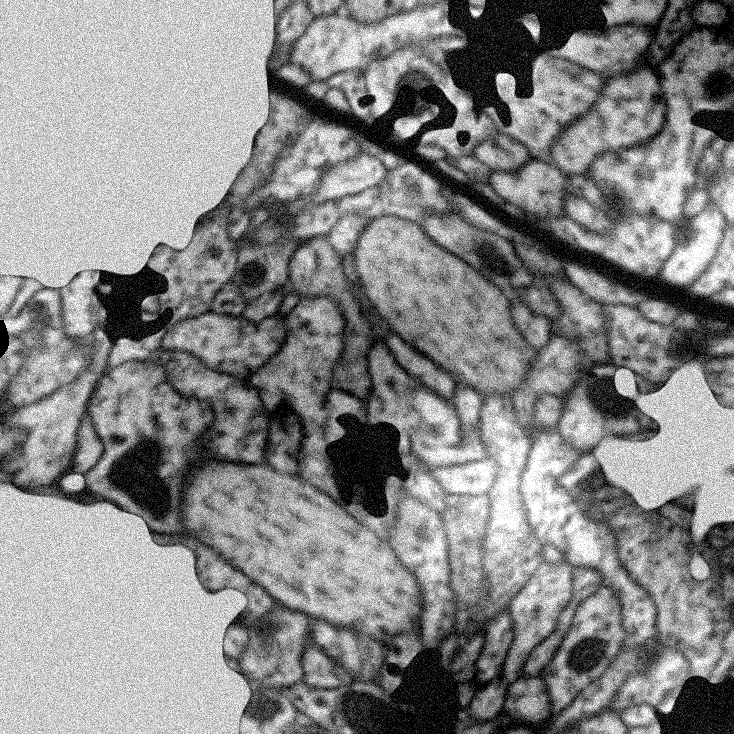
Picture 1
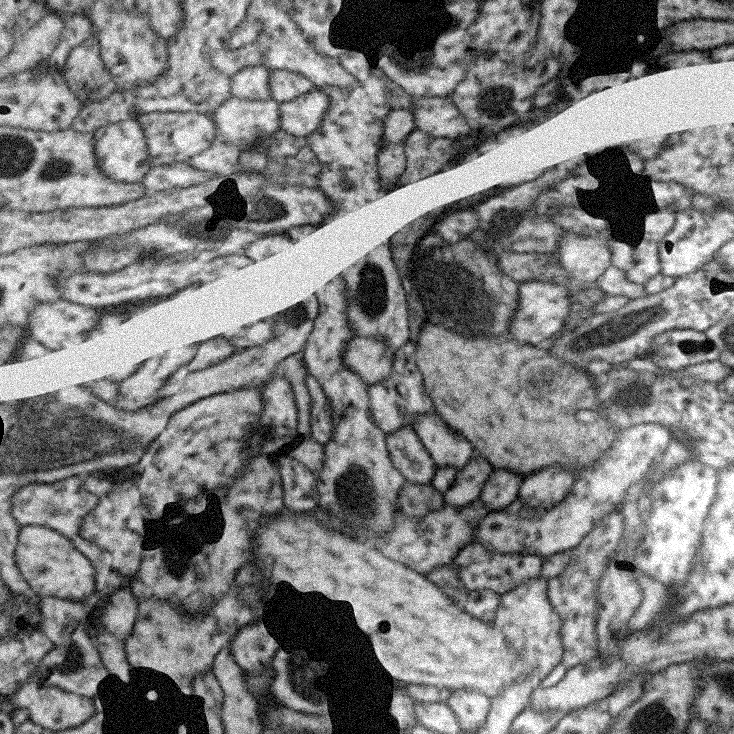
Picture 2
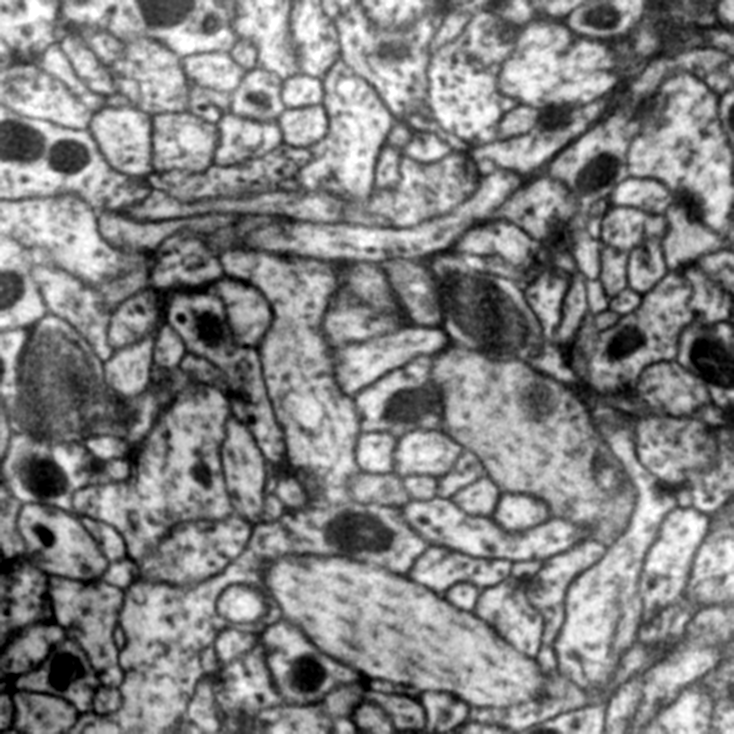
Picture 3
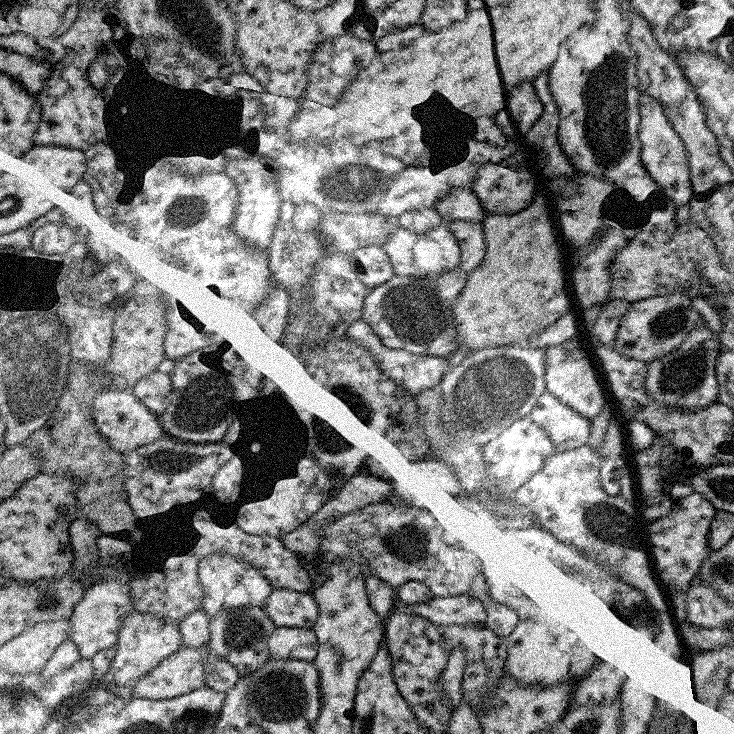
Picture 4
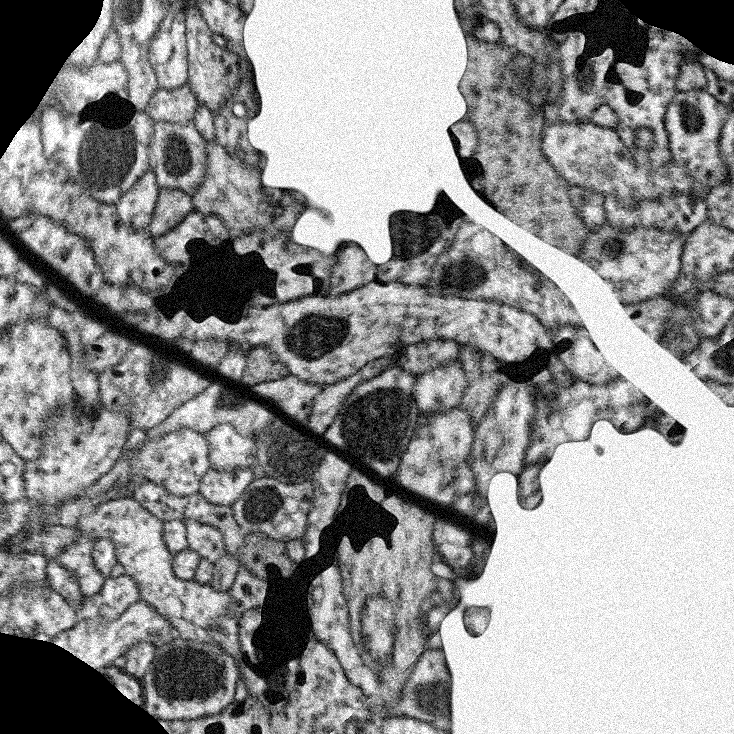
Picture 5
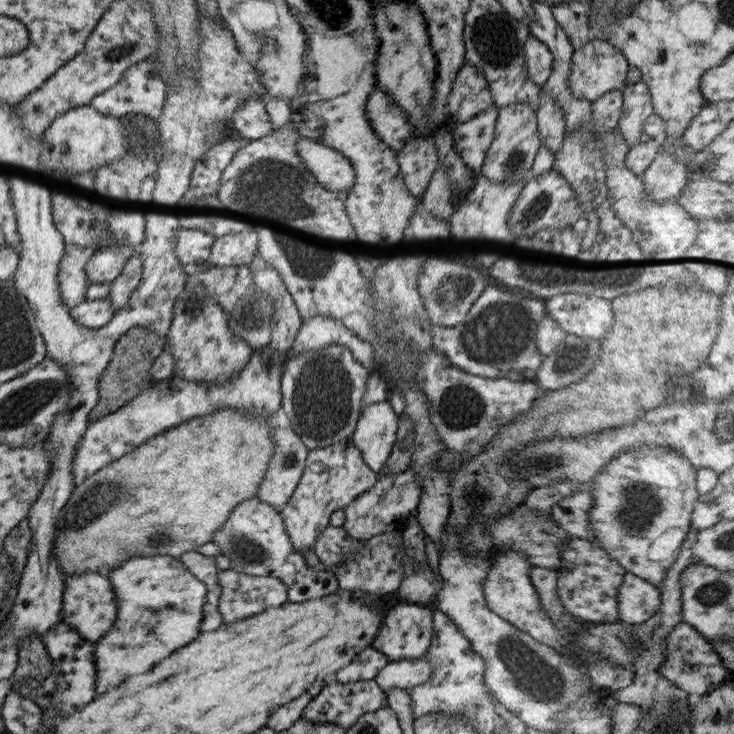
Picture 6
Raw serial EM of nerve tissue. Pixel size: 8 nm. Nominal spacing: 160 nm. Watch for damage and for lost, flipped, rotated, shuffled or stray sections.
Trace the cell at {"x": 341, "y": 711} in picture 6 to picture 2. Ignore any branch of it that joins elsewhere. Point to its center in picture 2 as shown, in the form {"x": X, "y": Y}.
{"x": 473, "y": 708}

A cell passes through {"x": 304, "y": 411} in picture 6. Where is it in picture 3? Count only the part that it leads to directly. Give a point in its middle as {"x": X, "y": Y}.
{"x": 406, "y": 400}

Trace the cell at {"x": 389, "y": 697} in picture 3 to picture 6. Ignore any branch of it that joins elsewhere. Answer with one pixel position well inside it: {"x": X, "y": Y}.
{"x": 410, "y": 673}

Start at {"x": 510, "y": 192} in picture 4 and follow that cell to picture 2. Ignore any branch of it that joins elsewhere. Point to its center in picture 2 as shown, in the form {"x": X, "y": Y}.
{"x": 548, "y": 488}

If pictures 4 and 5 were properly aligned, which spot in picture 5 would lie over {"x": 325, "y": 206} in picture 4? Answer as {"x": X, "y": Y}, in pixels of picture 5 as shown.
{"x": 518, "y": 388}

